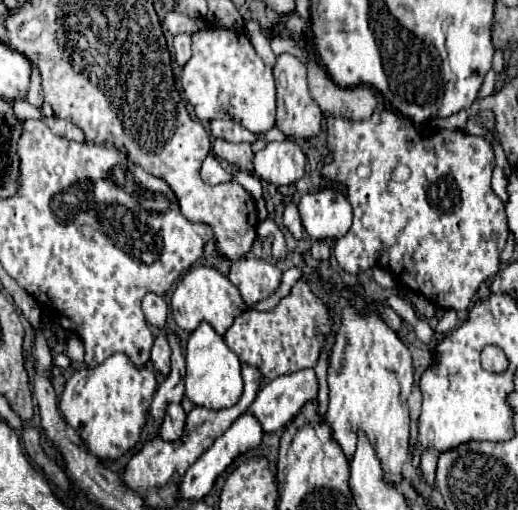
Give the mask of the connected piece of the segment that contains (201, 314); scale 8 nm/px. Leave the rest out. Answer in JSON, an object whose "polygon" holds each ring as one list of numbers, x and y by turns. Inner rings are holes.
{"polygon":[[208,266,192,268,178,282,178,286,176,286,174,294,172,294,172,314,174,314,174,320,186,332,196,330,196,326,200,322,208,322,216,330,216,334,222,336,232,326,238,310,240,312,246,310,246,304,244,304,240,292,238,292,238,288,224,274,220,274,216,268,208,268],[236,300,240,300,240,308,236,306]]}

